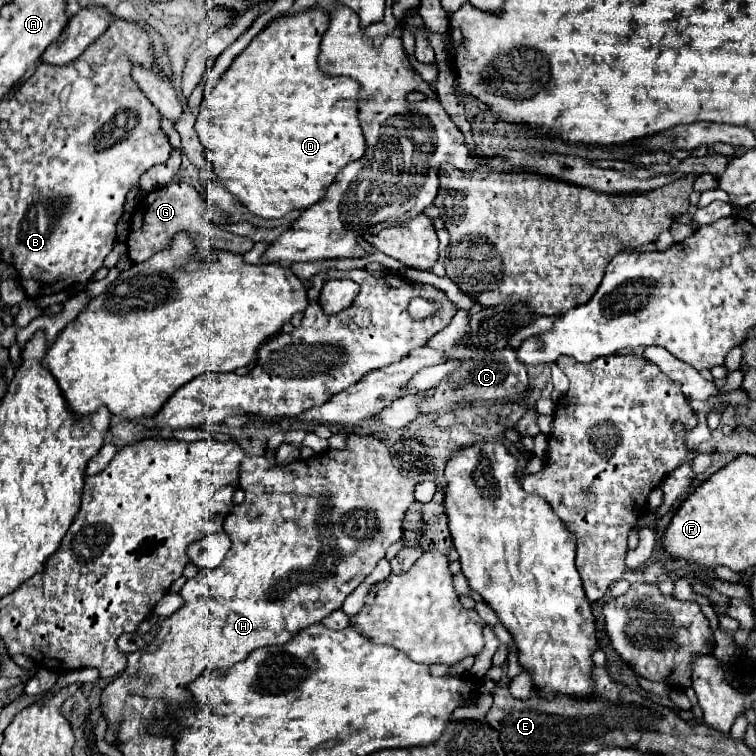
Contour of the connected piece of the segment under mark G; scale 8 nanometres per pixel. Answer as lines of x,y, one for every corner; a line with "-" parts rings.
169,182
165,186
159,186
155,190
151,190
143,204
137,206
133,218
131,218
131,232
129,232
129,238
127,238
127,248
129,248
129,258
133,262
145,262
149,260
153,254
157,254
159,250
165,250
169,248
169,244
173,242
175,234
179,232
187,232
195,246
197,246
197,258
199,260
207,260
209,254
213,252
219,252
219,250
225,250
225,252
233,252
233,254
245,254
253,248
253,240
247,238
247,236
237,236
237,234
231,234
227,232
223,226
227,224
227,218
221,216
221,226
215,226
215,224
209,224
205,218
203,218
203,212
211,208
207,200
203,200
199,196
199,192
185,184
185,182

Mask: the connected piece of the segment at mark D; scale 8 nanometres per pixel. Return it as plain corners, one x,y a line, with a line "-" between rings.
321,10
275,18
235,58
225,76
201,102
195,130
205,146
209,166
225,190
259,218
283,218
291,210
309,208
321,200
339,170
365,152
355,104
361,86
345,76
327,76
317,66
319,44
327,26
329,14

